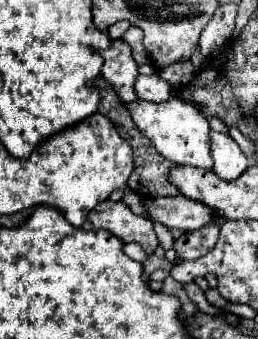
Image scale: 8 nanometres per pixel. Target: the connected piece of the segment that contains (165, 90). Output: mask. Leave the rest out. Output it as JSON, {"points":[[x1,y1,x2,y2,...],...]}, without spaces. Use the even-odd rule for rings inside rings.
{"points":[[140,74,134,82,134,92,140,100,148,100,148,102,164,102,174,96,174,88,168,82,164,82,158,74,150,74,150,76]]}

